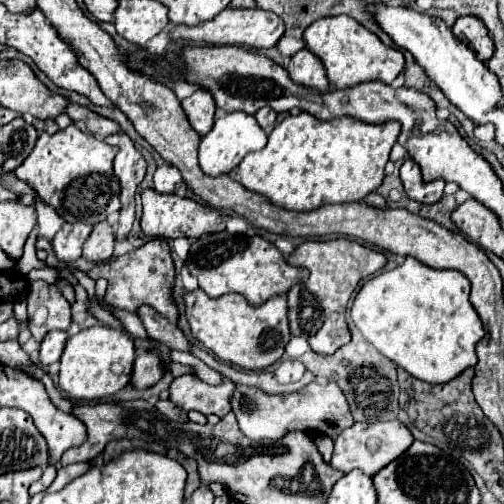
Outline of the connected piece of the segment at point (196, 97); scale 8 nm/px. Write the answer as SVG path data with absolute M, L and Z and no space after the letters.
M196 90L192 96L182 100L182 108L188 116L190 126L200 134L206 136L214 124L214 98L206 90Z

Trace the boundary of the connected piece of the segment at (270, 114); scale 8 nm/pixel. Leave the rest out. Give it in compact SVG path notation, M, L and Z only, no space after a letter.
M260 108L258 112L256 112L256 120L258 120L258 124L266 130L266 128L270 128L274 122L276 122L276 118L278 118L278 114L274 112L274 110L270 110L270 108Z

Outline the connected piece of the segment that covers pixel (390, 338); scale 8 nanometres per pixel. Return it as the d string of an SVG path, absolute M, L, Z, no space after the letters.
M410 256L398 268L382 272L368 280L358 292L350 316L362 336L394 364L398 364L418 380L430 384L446 384L462 374L464 368L476 366L476 344L484 338L483 324L468 296L470 282L468 278L464 278L464 274L456 270L432 270L430 266L424 266Z

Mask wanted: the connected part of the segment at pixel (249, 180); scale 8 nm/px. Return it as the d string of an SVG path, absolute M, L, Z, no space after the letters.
M300 112L298 116L286 116L268 136L268 144L252 154L246 154L238 166L238 180L248 190L264 194L272 204L282 206L286 210L316 210L322 204L344 204L344 202L360 202L370 192L374 192L384 180L384 166L388 162L390 150L400 134L400 122L384 122L384 124L368 124L356 122L356 118L334 118L334 120L318 120L308 112Z

